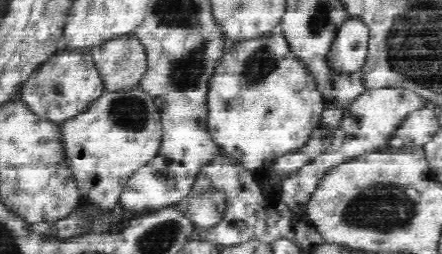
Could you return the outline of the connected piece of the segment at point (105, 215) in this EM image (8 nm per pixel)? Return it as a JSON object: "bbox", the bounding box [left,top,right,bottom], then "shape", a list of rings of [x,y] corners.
{"bbox":[33,200,144,238],"shape":[[[119,200],[112,208],[102,208],[97,202],[85,201],[64,218],[44,220],[33,226],[38,233],[60,238],[78,237],[86,233],[110,234],[144,212],[127,210]]]}

